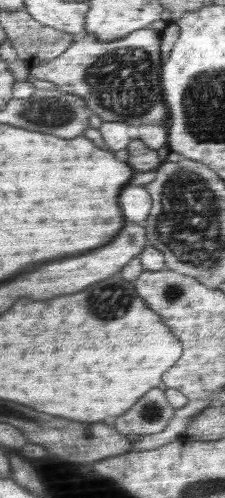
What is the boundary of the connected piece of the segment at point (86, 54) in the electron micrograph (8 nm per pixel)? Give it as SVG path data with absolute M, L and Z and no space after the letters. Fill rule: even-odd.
M147 27L115 41L97 41L95 35L83 32L83 37L71 43L71 47L59 57L29 66L30 74L33 79L51 81L59 89L79 95L103 122L117 121L130 127L143 123L166 126L169 108L161 87L160 34Z

